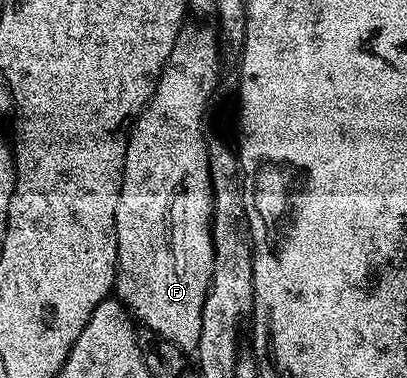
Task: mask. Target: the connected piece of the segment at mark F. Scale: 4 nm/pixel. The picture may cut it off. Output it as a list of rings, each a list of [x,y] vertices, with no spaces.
[[[186,24],[178,34],[166,67],[158,77],[154,95],[130,131],[122,187],[116,204],[117,297],[145,329],[151,330],[161,341],[178,346],[183,352],[197,351],[200,344],[200,320],[212,280],[214,259],[210,231],[212,188],[208,176],[210,153],[206,147],[206,113],[218,90],[224,58],[220,53],[219,37],[213,29],[210,30],[197,30]]]

